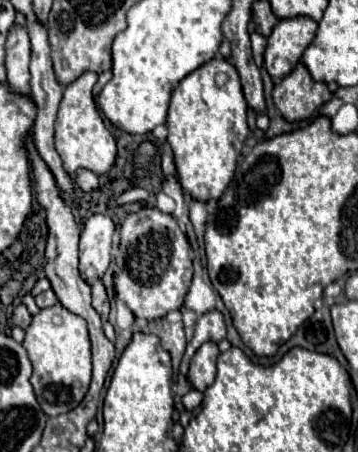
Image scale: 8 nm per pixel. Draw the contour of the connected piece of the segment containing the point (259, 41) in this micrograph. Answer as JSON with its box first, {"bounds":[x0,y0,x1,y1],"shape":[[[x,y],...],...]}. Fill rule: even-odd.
{"bounds":[250,31,266,67],"shape":[[[254,31],[250,35],[250,39],[252,39],[252,55],[254,55],[254,61],[256,61],[258,67],[262,67],[262,63],[264,63],[262,61],[262,53],[264,53],[264,47],[266,47],[266,37]]]}

